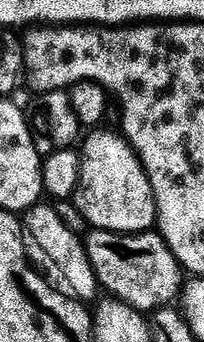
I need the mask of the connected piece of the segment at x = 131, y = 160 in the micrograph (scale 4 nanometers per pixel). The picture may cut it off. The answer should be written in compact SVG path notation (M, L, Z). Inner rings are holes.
M93 130L88 140L85 138L84 151L80 155L80 185L74 196L74 203L80 206L89 228L97 231L116 231L119 235L139 235L148 233L157 226L156 194L148 180L148 173L140 164L140 158L123 134L112 131Z

